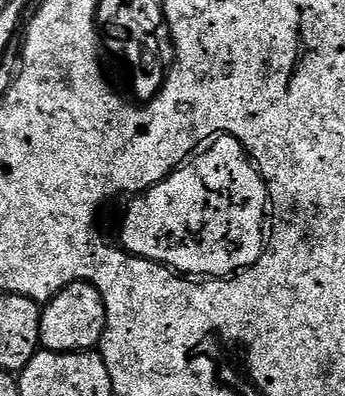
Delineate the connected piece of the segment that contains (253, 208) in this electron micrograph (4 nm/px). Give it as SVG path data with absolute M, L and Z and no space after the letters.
M224 134L218 135L212 141L213 144L206 152L201 152L197 157L190 159L181 165L176 172L172 172L163 182L159 182L144 194L137 194L125 208L125 217L121 220L120 245L124 251L132 256L142 256L145 260L154 260L168 268L172 268L178 274L184 274L189 278L229 278L246 268L252 268L259 262L259 258L265 253L267 247L267 205L269 204L269 191L265 189L265 179L258 172L256 164L253 163L245 147L234 138Z

